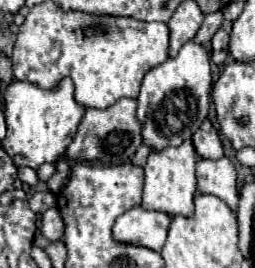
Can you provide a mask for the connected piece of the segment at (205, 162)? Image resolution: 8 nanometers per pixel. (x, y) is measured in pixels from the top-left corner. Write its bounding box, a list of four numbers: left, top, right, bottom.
[197,157,237,211]

